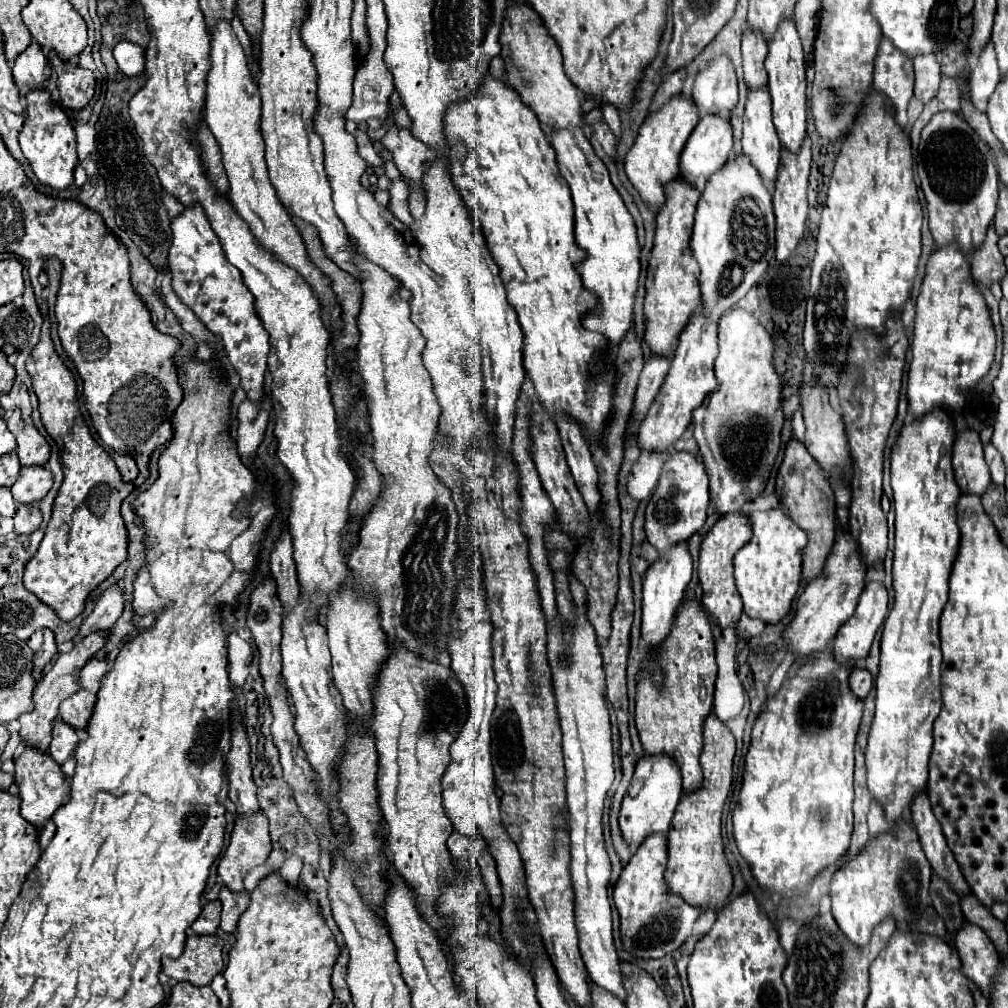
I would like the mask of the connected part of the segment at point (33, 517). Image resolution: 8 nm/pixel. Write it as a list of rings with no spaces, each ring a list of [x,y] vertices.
[[[23,504],[17,508],[15,516],[13,516],[13,522],[15,522],[15,532],[17,534],[31,534],[39,528],[41,524],[41,510],[37,504]]]

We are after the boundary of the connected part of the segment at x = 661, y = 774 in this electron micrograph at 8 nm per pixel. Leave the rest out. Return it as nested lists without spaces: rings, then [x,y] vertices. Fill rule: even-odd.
[[[643,756],[637,762],[629,792],[621,802],[619,828],[625,844],[643,844],[651,834],[665,834],[681,798],[681,772],[671,758],[665,756]]]

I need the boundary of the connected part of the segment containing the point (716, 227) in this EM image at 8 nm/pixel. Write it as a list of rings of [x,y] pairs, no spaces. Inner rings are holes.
[[[747,156],[731,158],[705,186],[695,212],[691,252],[699,264],[703,300],[699,310],[713,322],[717,322],[727,308],[735,306],[765,274],[775,256],[775,216],[771,192]]]

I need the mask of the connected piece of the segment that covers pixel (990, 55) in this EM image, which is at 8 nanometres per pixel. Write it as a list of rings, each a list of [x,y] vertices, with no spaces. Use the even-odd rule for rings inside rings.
[[[989,42],[981,50],[977,66],[973,68],[973,72],[969,76],[969,82],[967,82],[969,100],[979,112],[987,112],[989,96],[997,88],[999,78],[1001,76],[999,76],[999,68],[997,68],[997,58],[995,58],[995,52],[993,52],[993,44]]]

